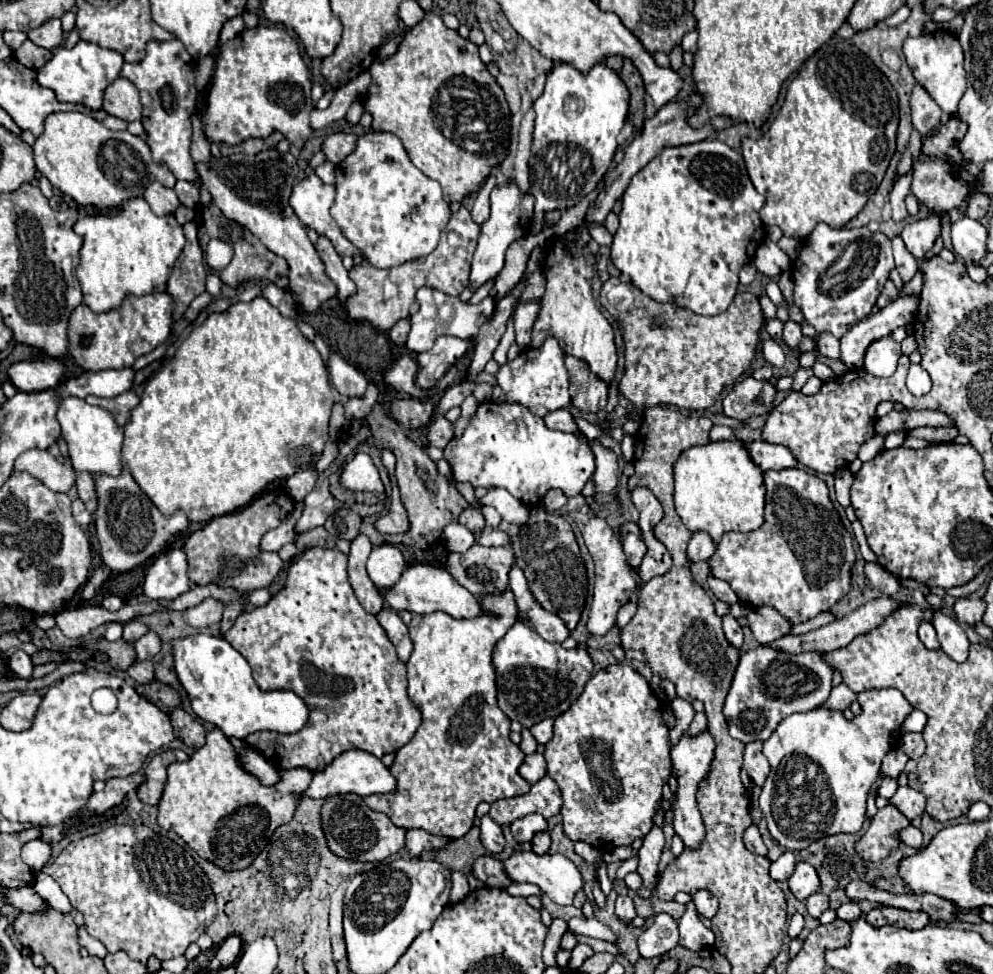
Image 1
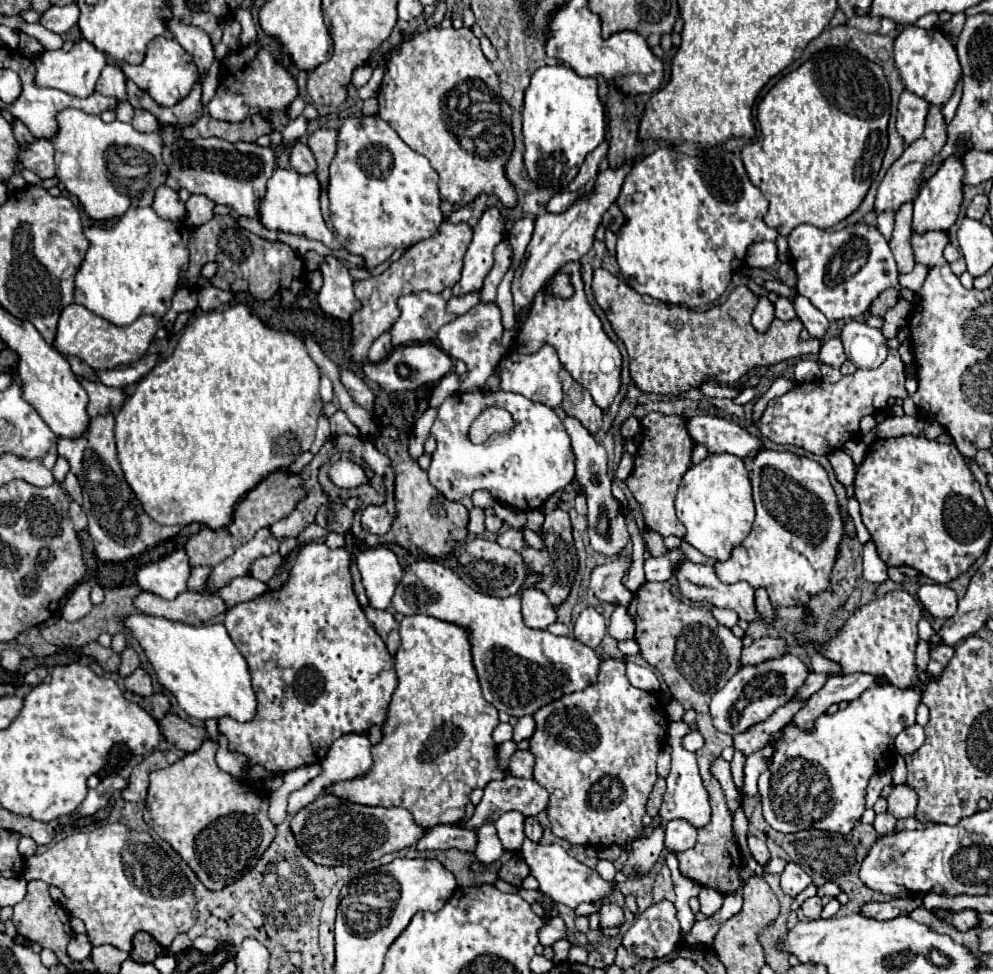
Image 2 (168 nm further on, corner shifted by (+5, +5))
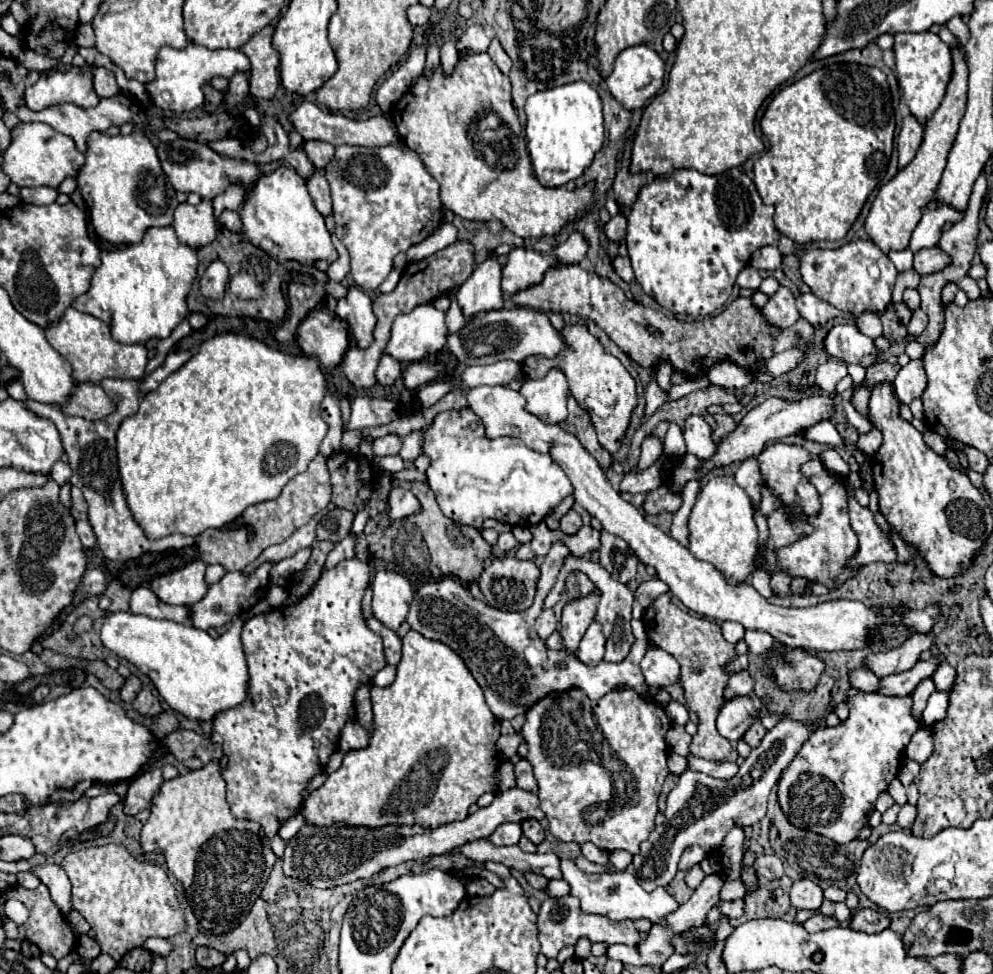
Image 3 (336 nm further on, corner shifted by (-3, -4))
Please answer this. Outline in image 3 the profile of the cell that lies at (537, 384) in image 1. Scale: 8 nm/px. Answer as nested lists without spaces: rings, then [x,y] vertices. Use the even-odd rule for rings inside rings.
[[[559,368],[549,370],[541,380],[525,378],[519,392],[527,400],[525,410],[533,412],[545,424],[559,424],[567,418],[569,386]]]

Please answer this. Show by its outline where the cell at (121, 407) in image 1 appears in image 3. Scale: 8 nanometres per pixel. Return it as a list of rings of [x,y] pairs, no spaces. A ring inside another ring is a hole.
[[[83,382],[83,384],[77,384],[75,394],[71,396],[69,402],[65,402],[61,406],[61,410],[67,416],[81,416],[85,420],[99,420],[99,418],[105,418],[111,412],[115,412],[115,404],[113,404],[113,400],[109,400],[109,396],[103,392],[101,386],[91,384],[91,382]]]

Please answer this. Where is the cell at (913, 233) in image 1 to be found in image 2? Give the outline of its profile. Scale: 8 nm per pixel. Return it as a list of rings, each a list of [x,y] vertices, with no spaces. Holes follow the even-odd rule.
[[[961,141],[957,145],[957,151],[949,155],[941,167],[935,171],[935,175],[923,185],[919,191],[919,197],[913,203],[913,231],[925,233],[925,231],[943,231],[949,229],[959,213],[961,213],[961,203],[963,203],[963,177],[965,177],[965,165],[963,165],[963,155],[969,153],[973,145],[969,141]]]

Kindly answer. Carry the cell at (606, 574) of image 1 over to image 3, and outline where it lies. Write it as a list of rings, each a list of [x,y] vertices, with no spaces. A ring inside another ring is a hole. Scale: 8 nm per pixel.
[[[593,622],[587,628],[587,632],[579,644],[577,658],[587,666],[595,666],[603,660],[603,654],[605,654],[605,636],[601,632],[601,624]]]

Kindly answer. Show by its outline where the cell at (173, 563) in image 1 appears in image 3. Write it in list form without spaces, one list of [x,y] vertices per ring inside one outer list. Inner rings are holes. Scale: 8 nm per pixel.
[[[195,560],[179,570],[163,574],[151,582],[151,590],[165,602],[165,604],[181,604],[191,606],[201,600],[207,592],[205,584],[205,564]]]

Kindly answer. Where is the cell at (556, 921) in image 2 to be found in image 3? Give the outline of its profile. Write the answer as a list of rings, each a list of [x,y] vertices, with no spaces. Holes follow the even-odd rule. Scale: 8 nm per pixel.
[[[563,896],[563,898],[547,898],[541,902],[541,912],[539,912],[539,942],[541,942],[541,954],[547,958],[555,958],[563,946],[577,944],[579,938],[587,936],[591,942],[605,942],[605,944],[627,944],[635,946],[639,942],[639,932],[635,930],[631,920],[621,920],[613,922],[607,916],[597,916],[597,914],[583,914],[579,908],[579,900],[573,896]]]

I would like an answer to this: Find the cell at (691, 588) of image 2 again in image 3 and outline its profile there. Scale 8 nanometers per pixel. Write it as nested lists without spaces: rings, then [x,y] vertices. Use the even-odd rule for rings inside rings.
[[[475,386],[467,392],[467,402],[469,408],[483,420],[489,440],[499,436],[513,436],[521,438],[529,448],[537,452],[551,450],[553,460],[563,468],[575,488],[575,502],[581,504],[591,516],[595,516],[607,532],[621,536],[643,564],[649,564],[657,570],[657,576],[669,586],[673,596],[677,596],[689,610],[697,612],[699,616],[707,616],[719,622],[733,620],[743,624],[747,630],[769,632],[783,646],[805,648],[811,652],[863,648],[867,644],[867,634],[883,622],[897,622],[915,632],[931,632],[931,628],[937,624],[937,618],[941,616],[937,604],[929,604],[923,610],[895,608],[887,614],[879,614],[877,608],[867,608],[863,602],[857,600],[829,600],[811,608],[773,606],[749,582],[729,584],[725,574],[713,568],[713,564],[697,560],[677,540],[647,522],[645,516],[631,502],[623,500],[623,496],[613,490],[611,482],[605,476],[605,470],[573,434],[565,432],[561,426],[549,426],[537,416],[523,410],[525,398],[519,392],[507,386]]]

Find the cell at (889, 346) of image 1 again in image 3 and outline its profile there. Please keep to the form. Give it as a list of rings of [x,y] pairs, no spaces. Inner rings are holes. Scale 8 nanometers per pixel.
[[[837,324],[829,330],[825,338],[827,354],[833,358],[839,358],[847,364],[859,364],[863,368],[869,368],[875,364],[877,356],[881,352],[877,350],[873,338],[861,334],[855,324]]]

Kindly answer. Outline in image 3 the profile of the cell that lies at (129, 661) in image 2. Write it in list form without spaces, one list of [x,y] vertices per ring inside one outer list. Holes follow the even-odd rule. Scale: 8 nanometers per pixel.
[[[131,674],[131,676],[125,680],[125,686],[121,688],[121,700],[123,700],[123,702],[133,702],[135,696],[139,694],[139,690],[141,690],[141,682],[139,682],[139,678],[137,678],[135,674]]]

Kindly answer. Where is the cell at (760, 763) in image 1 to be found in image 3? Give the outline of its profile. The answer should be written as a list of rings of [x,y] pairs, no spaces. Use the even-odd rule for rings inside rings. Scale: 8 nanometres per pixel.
[[[755,722],[755,724],[745,732],[743,740],[745,740],[751,748],[757,748],[757,744],[761,744],[761,740],[763,740],[765,732],[767,732],[767,728],[765,728],[761,722]]]

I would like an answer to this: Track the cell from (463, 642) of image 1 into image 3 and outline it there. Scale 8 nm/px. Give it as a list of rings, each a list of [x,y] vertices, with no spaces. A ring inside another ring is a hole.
[[[409,630],[403,638],[403,658],[397,666],[397,678],[387,688],[371,688],[375,730],[365,750],[345,754],[337,772],[317,788],[303,804],[303,816],[309,824],[327,826],[331,822],[349,826],[379,828],[385,824],[421,824],[437,828],[467,818],[467,808],[485,792],[497,790],[495,772],[499,756],[495,742],[501,736],[499,720],[485,704],[485,696],[469,668],[447,644],[429,640]]]

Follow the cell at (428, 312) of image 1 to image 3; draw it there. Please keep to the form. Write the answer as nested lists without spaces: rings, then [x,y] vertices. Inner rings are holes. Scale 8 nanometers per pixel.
[[[423,304],[413,308],[407,314],[401,314],[395,318],[391,328],[391,340],[385,348],[385,352],[399,362],[417,362],[427,356],[435,356],[447,342],[447,326],[445,326],[445,312],[435,308],[433,304]]]

